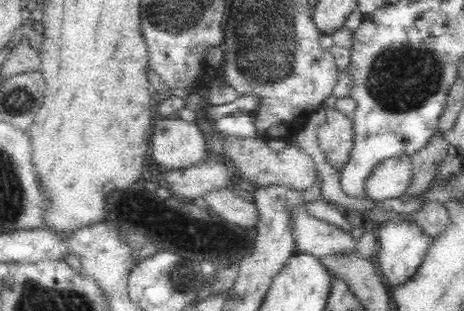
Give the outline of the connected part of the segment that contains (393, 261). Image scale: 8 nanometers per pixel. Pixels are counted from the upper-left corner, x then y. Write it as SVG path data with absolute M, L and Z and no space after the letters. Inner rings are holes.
M384 222L380 224L377 237L378 273L389 290L398 289L413 278L422 265L423 258L430 246L427 235L422 228L403 222Z

